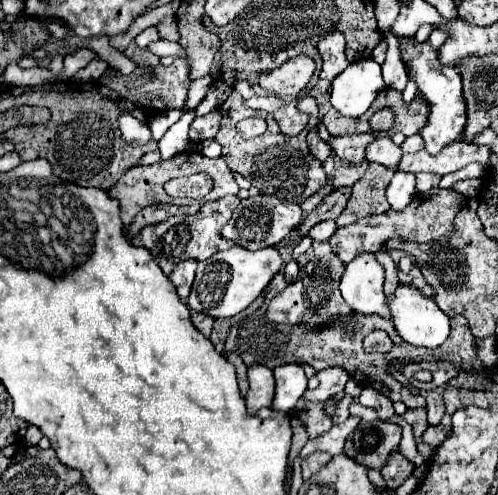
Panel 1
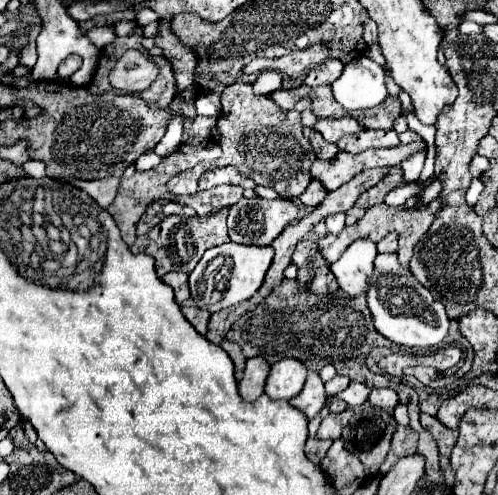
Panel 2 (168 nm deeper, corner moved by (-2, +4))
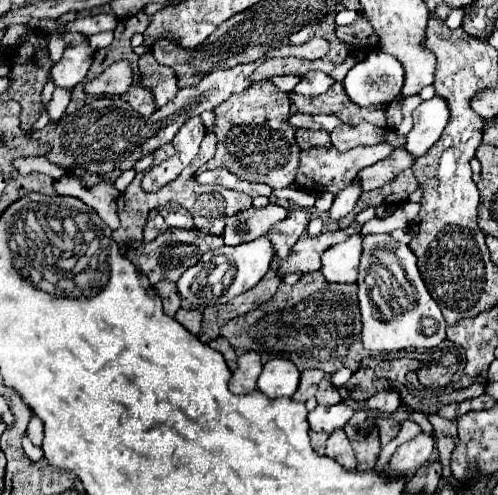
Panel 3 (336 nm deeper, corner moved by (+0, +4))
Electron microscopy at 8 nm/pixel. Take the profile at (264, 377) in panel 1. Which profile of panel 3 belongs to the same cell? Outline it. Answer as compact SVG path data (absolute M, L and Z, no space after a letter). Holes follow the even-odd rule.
M249 350L245 354L239 356L239 370L233 374L231 382L229 382L229 390L233 394L249 394L253 390L257 390L257 378L263 370L261 358L257 352Z

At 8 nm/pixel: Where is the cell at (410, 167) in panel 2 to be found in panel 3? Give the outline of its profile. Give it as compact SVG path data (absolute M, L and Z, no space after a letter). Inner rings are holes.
M433 96L431 100L423 100L413 110L413 130L407 134L405 150L413 158L421 158L443 134L447 122L449 122L449 110L445 106L445 100L439 96Z

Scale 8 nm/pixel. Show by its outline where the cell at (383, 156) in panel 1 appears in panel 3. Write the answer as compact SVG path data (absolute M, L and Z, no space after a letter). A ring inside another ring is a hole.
M343 124L339 126L339 130L331 132L331 142L337 150L347 152L353 146L375 146L385 142L387 136L387 128L379 128L373 124L357 124L357 126L349 126Z

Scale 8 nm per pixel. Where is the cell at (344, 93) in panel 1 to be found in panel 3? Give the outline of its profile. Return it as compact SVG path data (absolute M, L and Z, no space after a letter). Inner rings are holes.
M371 52L345 76L343 88L357 106L389 104L403 86L403 68L385 52Z

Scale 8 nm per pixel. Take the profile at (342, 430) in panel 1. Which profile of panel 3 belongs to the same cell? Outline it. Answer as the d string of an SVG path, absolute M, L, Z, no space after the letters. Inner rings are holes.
M335 404L335 406L317 406L313 412L309 412L309 426L315 432L327 432L343 428L349 418L353 416L353 408L349 404Z

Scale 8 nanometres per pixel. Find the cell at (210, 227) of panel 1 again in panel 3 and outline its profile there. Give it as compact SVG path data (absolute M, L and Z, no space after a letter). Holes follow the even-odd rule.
M169 228L167 232L163 232L161 236L157 236L151 242L133 242L127 248L127 256L131 258L131 262L147 274L149 282L155 284L159 280L173 280L177 282L181 278L181 274L185 270L189 270L191 266L195 266L199 262L199 258L213 248L223 246L223 236L213 236L207 232L201 232L197 228L191 230L181 230L181 228Z

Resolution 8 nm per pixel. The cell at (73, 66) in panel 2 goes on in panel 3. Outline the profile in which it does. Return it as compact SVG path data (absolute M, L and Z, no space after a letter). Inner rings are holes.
M79 44L75 48L67 48L63 58L53 66L51 74L57 86L73 88L85 80L87 70L93 60L93 50L89 44Z

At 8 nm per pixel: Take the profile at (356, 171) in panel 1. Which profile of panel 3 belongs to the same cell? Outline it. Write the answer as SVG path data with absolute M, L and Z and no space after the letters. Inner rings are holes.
M377 144L377 146L357 146L349 152L339 152L337 148L329 148L329 150L305 150L301 152L301 170L297 174L297 184L309 192L333 192L337 194L339 190L343 190L355 176L359 170L385 160L387 156L393 154L393 146L391 144Z

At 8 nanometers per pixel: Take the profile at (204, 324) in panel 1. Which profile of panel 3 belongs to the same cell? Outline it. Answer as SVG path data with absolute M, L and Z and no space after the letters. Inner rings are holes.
M177 310L175 314L175 320L181 322L189 332L193 334L199 334L201 332L201 320L203 320L203 314L199 310Z

